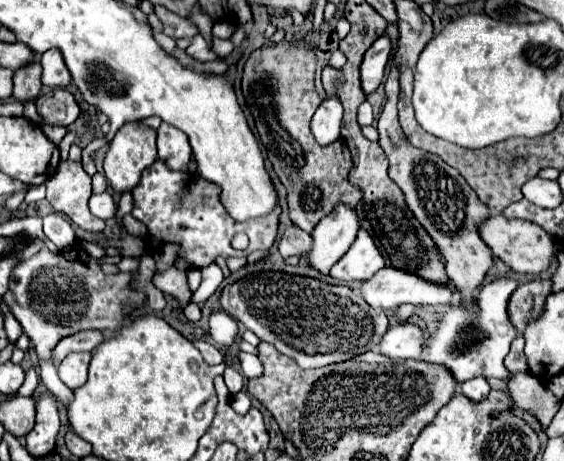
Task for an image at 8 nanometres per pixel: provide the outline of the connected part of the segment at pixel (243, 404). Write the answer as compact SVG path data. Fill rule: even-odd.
M240 391L232 396L231 406L237 413L244 415L252 407L252 400L246 392Z

